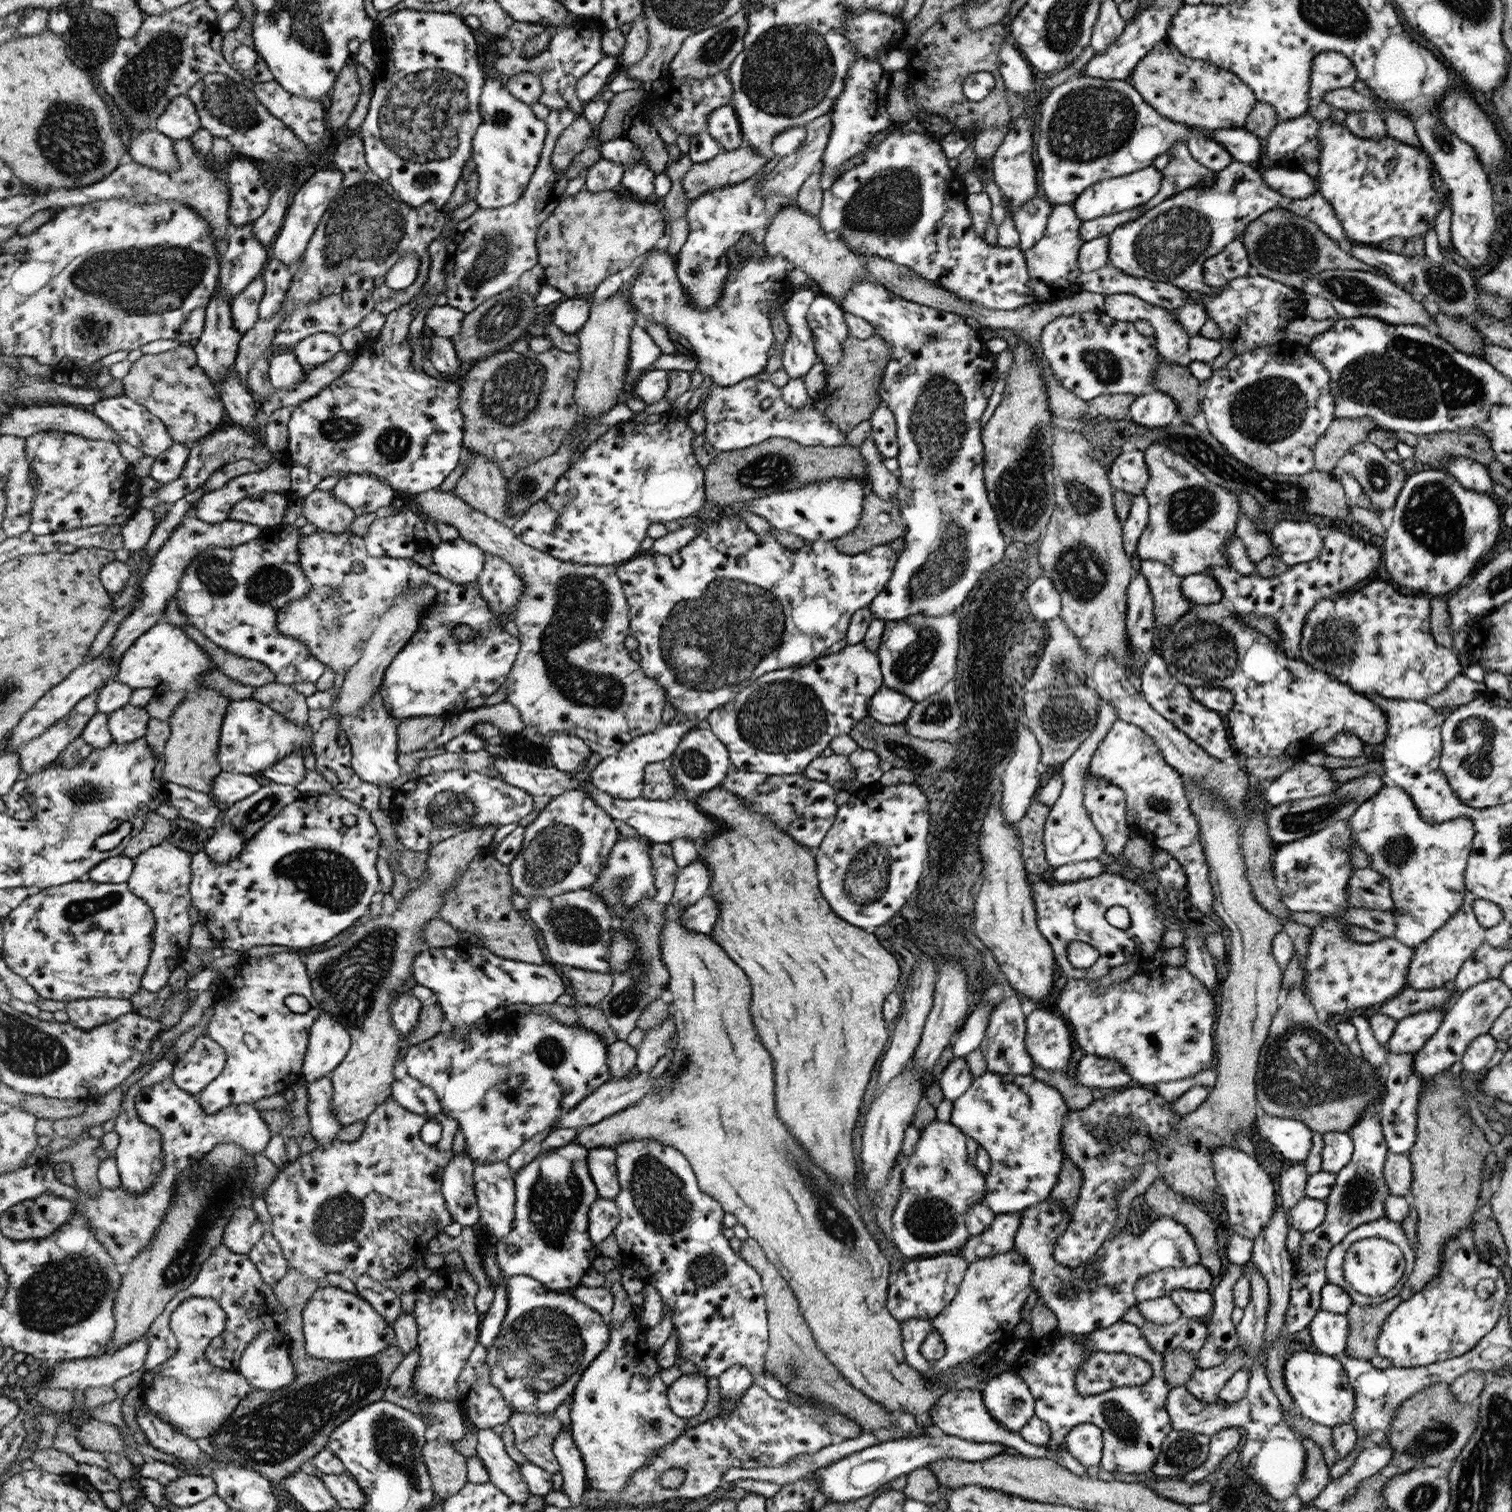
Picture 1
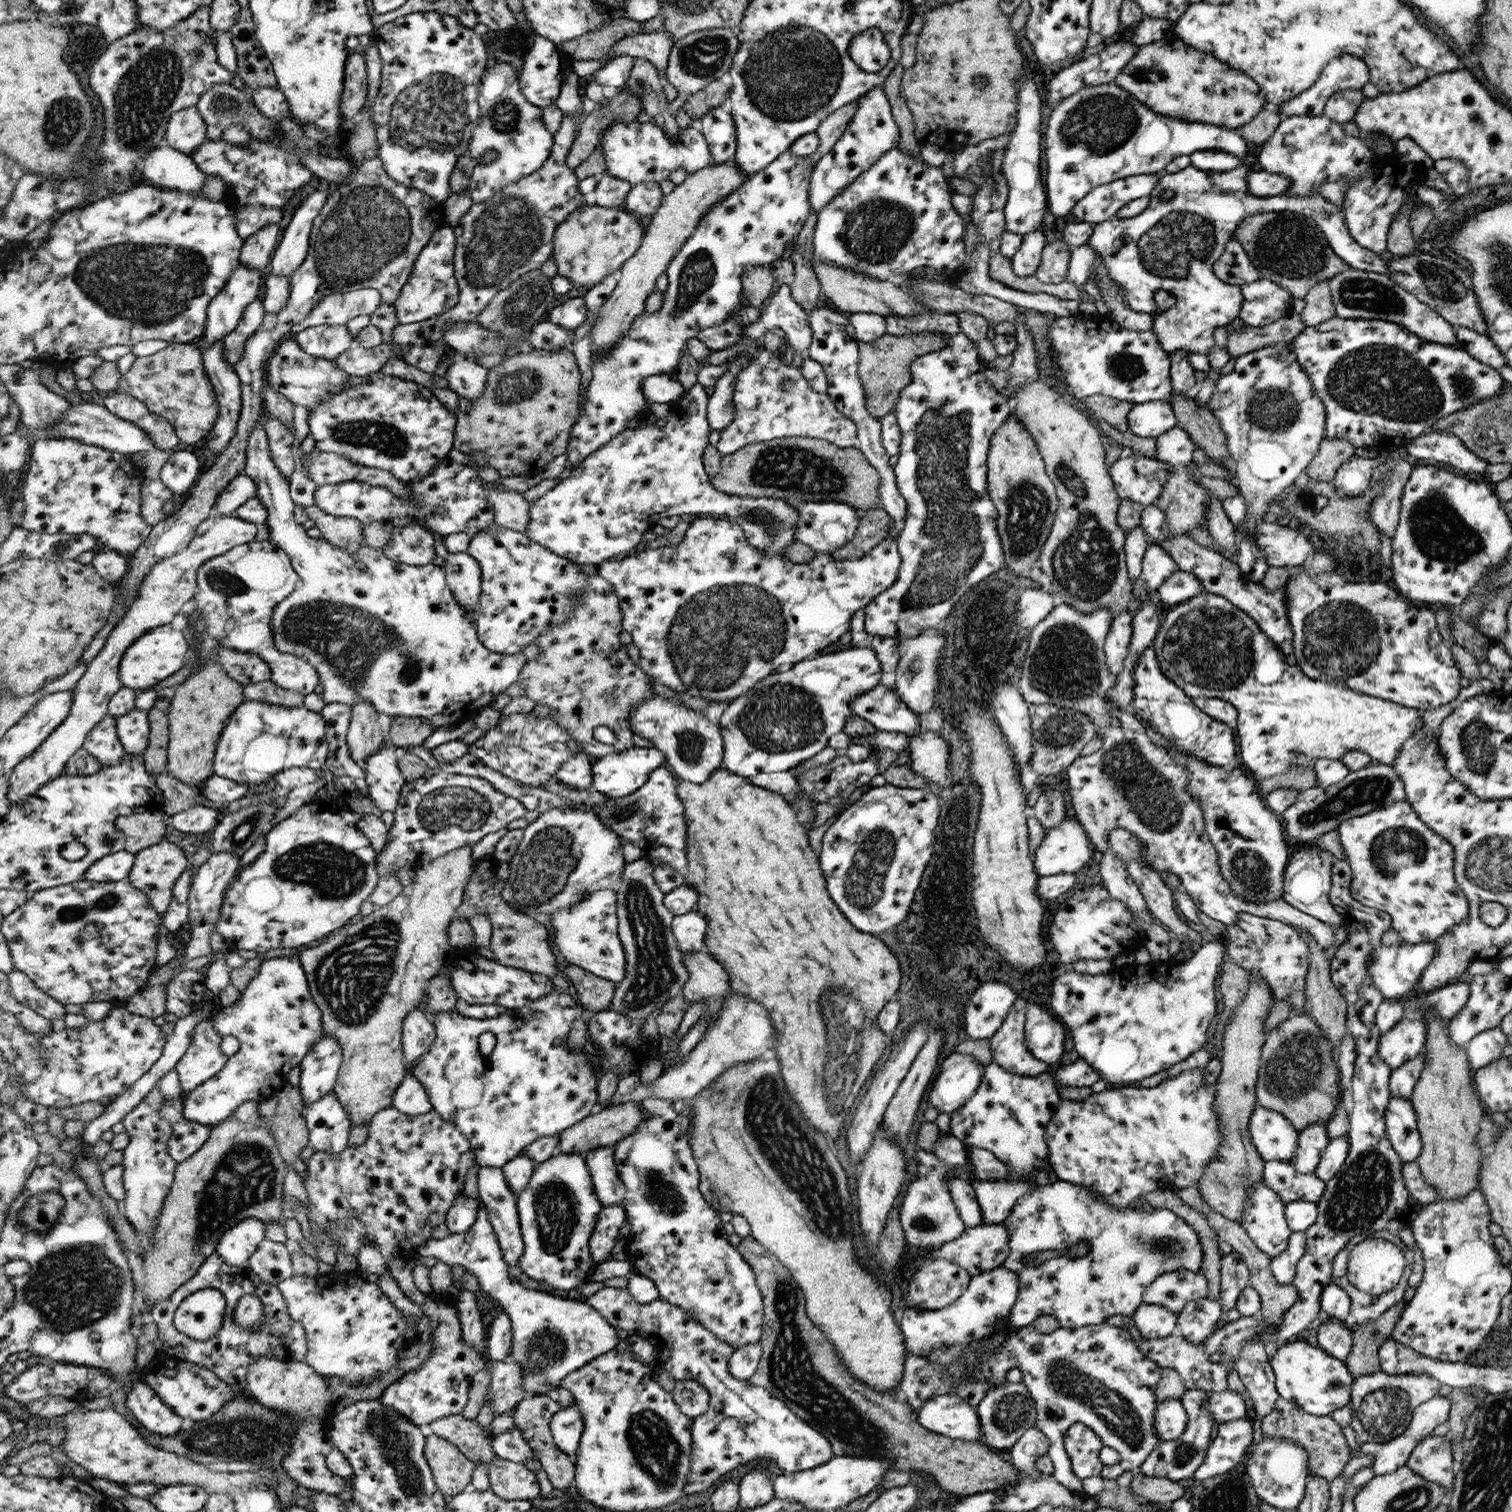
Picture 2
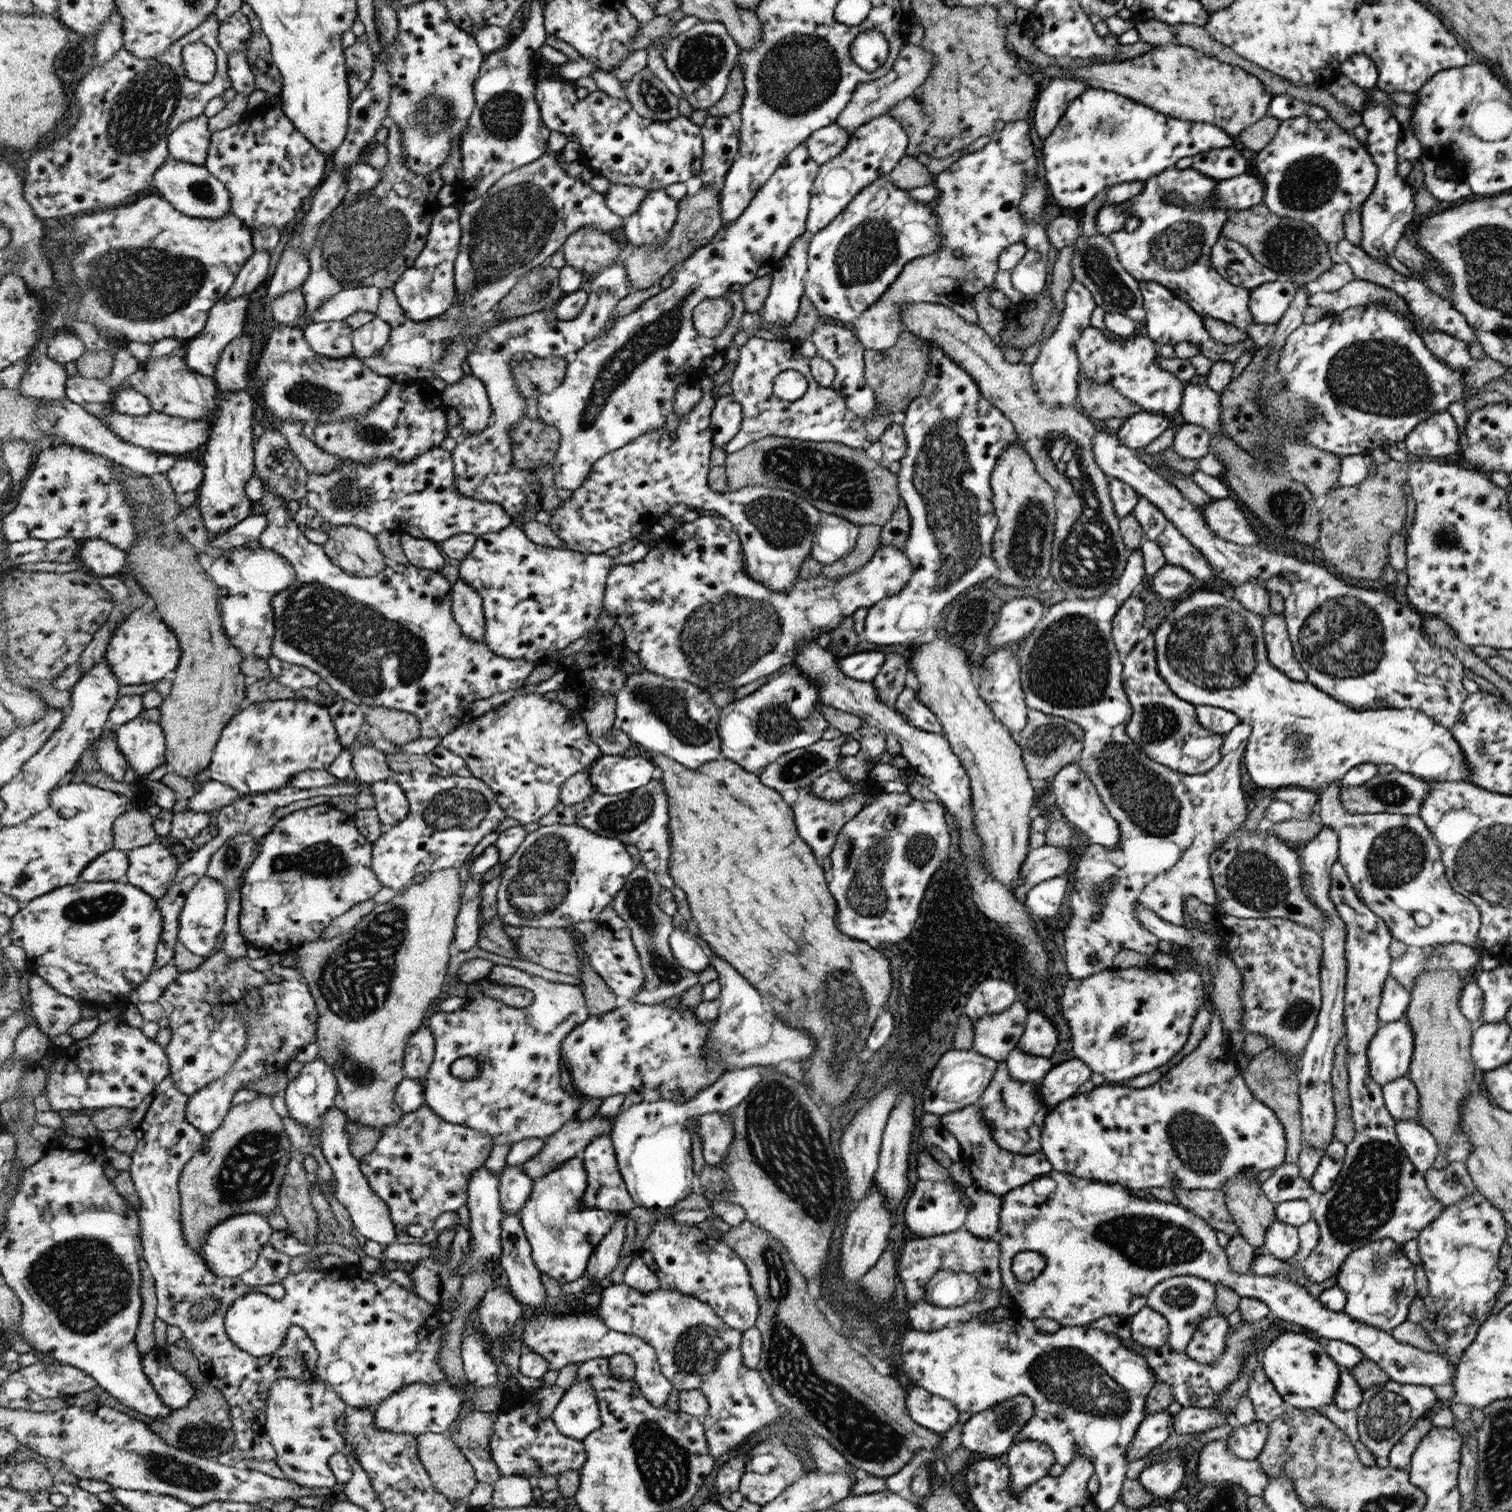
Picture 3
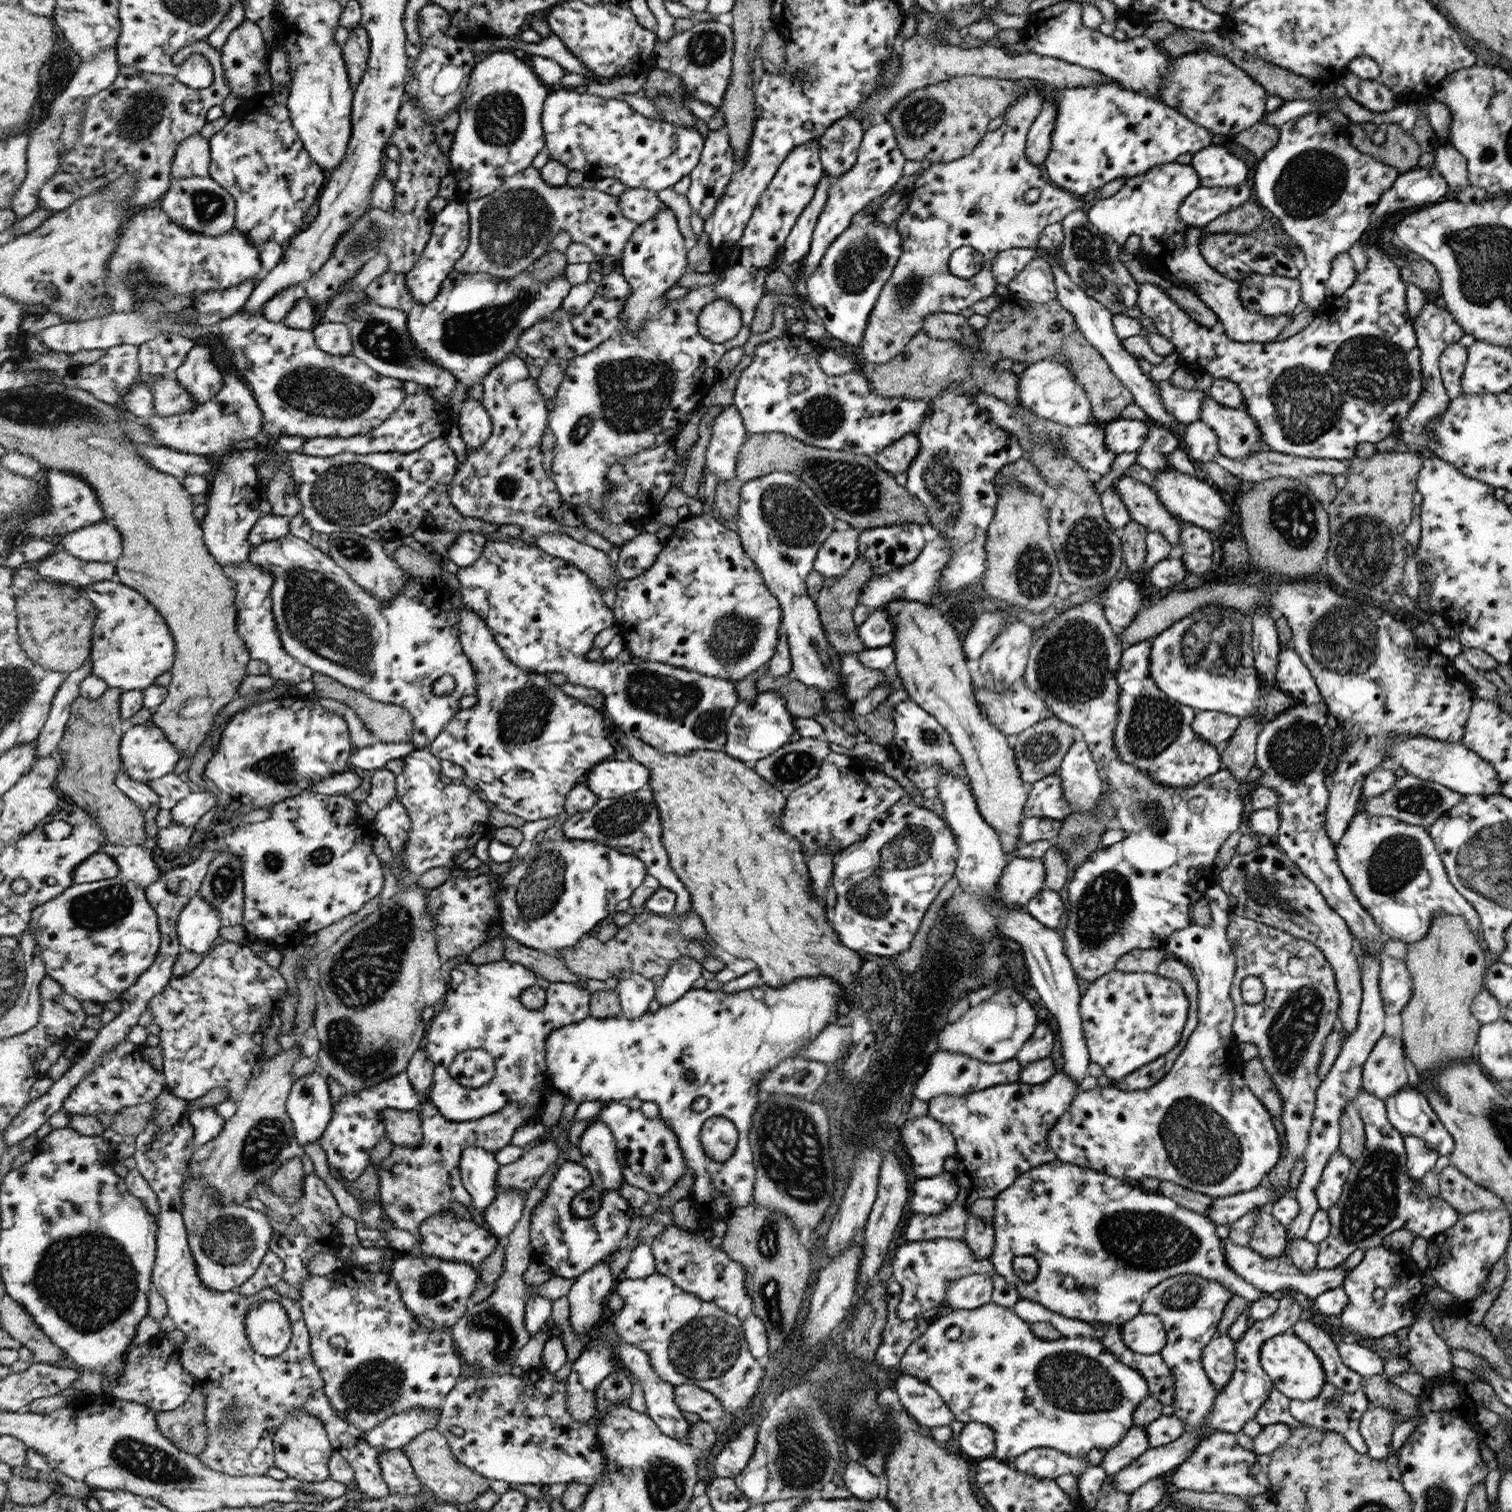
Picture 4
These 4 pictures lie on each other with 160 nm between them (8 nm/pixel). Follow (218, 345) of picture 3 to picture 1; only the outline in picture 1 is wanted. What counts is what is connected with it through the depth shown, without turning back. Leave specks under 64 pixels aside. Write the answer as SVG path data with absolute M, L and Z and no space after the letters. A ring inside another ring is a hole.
M253 222L238 226L229 244L219 256L221 276L218 282L225 298L233 300L259 275L268 260L267 247L254 233Z

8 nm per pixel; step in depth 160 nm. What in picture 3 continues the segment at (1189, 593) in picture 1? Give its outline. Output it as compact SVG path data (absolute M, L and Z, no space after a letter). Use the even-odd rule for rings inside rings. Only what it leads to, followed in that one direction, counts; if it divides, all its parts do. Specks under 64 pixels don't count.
M1166 563L1152 578L1152 588L1162 600L1178 600L1196 580L1185 568Z

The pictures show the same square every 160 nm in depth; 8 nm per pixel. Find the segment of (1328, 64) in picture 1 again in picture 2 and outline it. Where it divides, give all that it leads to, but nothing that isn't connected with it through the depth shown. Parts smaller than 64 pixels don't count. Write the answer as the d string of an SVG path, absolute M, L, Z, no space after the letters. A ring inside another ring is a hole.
M1344 54L1333 58L1321 70L1318 80L1289 101L1282 102L1278 113L1286 116L1320 116L1327 98L1333 92L1346 89L1361 90L1371 79L1366 62L1354 55Z

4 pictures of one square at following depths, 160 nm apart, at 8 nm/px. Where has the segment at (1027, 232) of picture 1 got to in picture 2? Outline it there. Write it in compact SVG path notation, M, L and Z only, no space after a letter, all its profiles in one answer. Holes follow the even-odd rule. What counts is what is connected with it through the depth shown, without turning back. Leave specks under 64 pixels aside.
M1041 228L1030 234L1025 234L1021 247L1011 258L1014 274L1019 277L1033 276L1041 263L1044 247L1047 245L1046 237Z

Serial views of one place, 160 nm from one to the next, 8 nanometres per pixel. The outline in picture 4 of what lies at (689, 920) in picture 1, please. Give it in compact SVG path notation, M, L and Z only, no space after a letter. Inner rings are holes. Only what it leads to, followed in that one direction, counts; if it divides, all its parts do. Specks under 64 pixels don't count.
M683 956L673 964L668 976L656 985L656 1000L660 1006L675 1003L692 989L692 984L702 977L703 966L696 958Z

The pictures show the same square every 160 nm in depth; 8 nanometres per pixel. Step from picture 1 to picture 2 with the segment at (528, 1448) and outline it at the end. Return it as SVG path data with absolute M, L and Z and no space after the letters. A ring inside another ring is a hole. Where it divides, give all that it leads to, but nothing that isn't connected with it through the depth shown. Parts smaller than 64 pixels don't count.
M543 1394L525 1397L516 1406L514 1413L515 1426L521 1430L526 1442L529 1442L529 1445L533 1447L535 1458L540 1461L542 1469L557 1493L561 1490L567 1490L574 1484L573 1480L575 1479L575 1464L573 1463L573 1459L557 1448L549 1427L551 1416L554 1416L560 1408L554 1395Z

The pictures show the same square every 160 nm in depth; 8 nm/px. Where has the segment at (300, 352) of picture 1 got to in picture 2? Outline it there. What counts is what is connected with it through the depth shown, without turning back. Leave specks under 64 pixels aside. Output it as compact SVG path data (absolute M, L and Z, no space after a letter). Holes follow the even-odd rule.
M346 325L313 326L301 333L296 333L295 338L311 355L331 361L340 357L356 342Z

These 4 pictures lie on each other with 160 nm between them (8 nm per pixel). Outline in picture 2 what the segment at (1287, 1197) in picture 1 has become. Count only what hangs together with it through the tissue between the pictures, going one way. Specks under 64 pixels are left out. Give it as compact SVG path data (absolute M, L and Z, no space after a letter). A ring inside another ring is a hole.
M1312 1124L1299 1132L1299 1144L1292 1160L1299 1173L1314 1172L1322 1152L1328 1147L1328 1132L1324 1124Z

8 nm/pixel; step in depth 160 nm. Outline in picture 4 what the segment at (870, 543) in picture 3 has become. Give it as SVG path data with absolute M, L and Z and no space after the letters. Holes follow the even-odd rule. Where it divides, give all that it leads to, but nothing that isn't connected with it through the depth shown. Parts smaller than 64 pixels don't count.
M860 553L857 560L854 561L853 568L844 576L826 578L818 598L814 601L820 612L821 626L824 628L825 635L828 636L834 651L840 654L859 654L866 650L861 640L860 628L853 621L853 612L861 597L862 590L874 575L872 562L869 560L870 558L863 558Z

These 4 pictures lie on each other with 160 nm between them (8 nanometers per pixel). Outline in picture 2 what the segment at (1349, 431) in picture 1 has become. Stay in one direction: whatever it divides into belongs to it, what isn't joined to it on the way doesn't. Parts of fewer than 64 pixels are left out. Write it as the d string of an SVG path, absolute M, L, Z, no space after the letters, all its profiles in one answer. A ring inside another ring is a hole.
M1325 438L1317 453L1306 467L1305 473L1312 480L1332 481L1336 471L1355 454L1355 446L1345 438Z

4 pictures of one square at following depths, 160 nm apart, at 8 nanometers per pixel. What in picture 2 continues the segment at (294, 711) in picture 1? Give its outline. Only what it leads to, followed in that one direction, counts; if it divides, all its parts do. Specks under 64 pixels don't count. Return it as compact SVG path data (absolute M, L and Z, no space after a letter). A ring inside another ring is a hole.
M271 681L249 684L244 687L246 701L264 701L287 707L304 705L305 695L286 690Z

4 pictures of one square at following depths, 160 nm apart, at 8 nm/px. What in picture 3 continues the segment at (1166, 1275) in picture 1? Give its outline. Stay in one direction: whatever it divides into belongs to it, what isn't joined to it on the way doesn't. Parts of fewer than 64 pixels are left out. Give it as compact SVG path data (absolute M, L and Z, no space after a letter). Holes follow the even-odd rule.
M1178 1275L1154 1286L1146 1297L1146 1304L1169 1322L1169 1347L1176 1352L1185 1352L1200 1321L1214 1314L1215 1300L1216 1289L1211 1282L1194 1275Z

